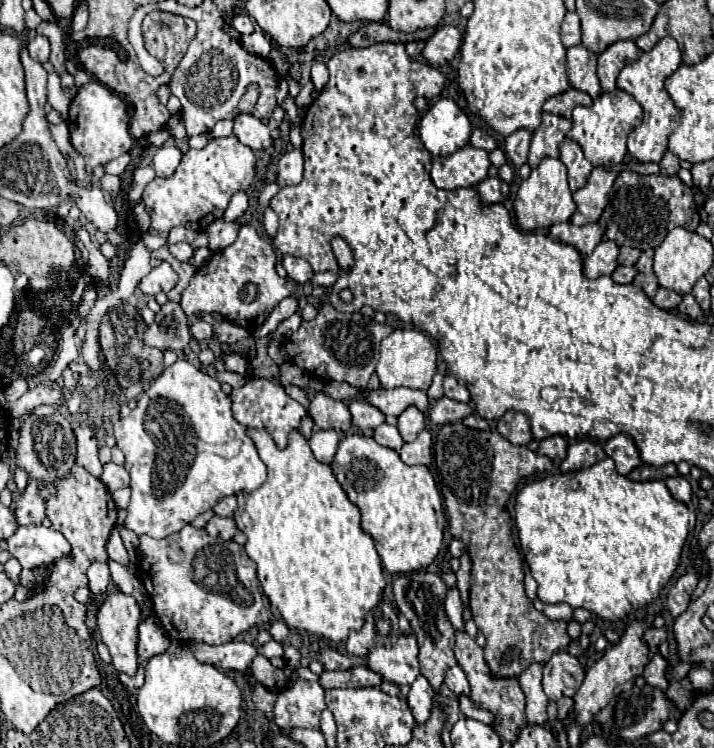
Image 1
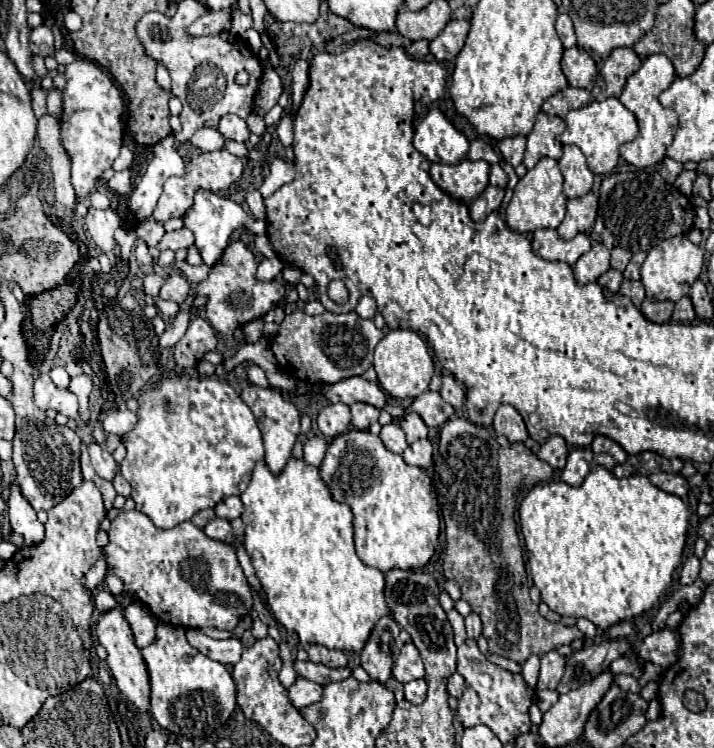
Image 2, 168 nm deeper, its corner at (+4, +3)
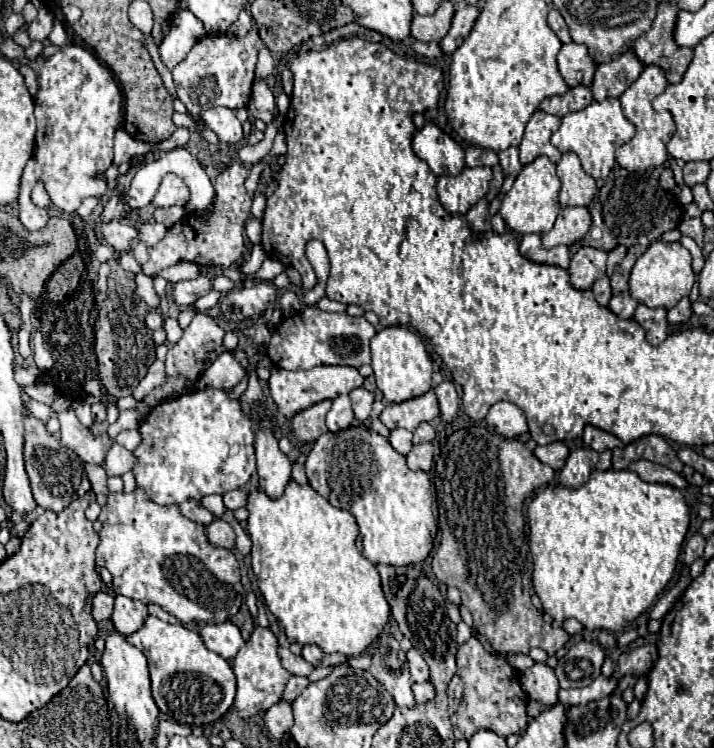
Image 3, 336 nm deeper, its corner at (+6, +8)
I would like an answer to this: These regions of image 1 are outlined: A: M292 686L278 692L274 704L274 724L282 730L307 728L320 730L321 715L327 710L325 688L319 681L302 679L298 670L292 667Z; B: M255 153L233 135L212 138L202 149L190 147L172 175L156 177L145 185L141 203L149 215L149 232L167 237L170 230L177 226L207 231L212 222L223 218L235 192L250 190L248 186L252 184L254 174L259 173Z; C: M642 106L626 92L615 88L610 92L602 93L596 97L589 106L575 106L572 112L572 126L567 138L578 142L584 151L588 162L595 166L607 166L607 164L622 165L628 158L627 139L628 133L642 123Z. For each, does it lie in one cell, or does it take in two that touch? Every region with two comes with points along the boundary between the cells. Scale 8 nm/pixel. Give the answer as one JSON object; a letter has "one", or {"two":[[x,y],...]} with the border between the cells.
{"A":"one","B":"one","C":"one"}

